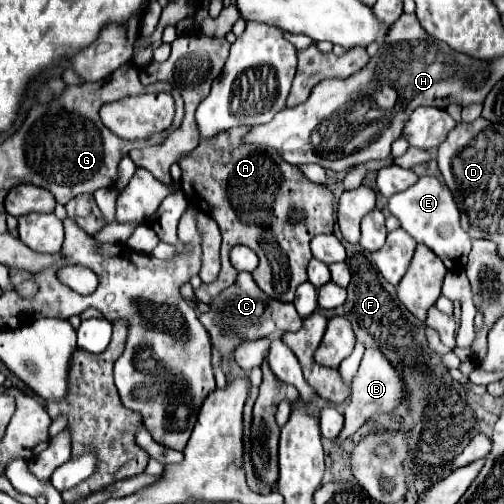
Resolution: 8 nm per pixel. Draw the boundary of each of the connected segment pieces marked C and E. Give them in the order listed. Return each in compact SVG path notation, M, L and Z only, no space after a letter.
M239 273L237 281L219 293L211 303L211 311L201 315L199 321L211 335L213 345L223 353L223 371L227 373L227 355L245 339L259 339L259 337L273 337L287 331L299 331L303 325L301 315L297 313L293 303L281 303L277 299L267 297L253 281L251 273Z
M419 177L415 185L389 197L387 209L391 211L391 215L399 219L401 229L405 229L417 243L425 243L437 257L441 257L447 269L465 267L473 239L467 231L463 231L459 223L461 215L453 199L453 193L449 193L449 187L441 183L437 177Z

